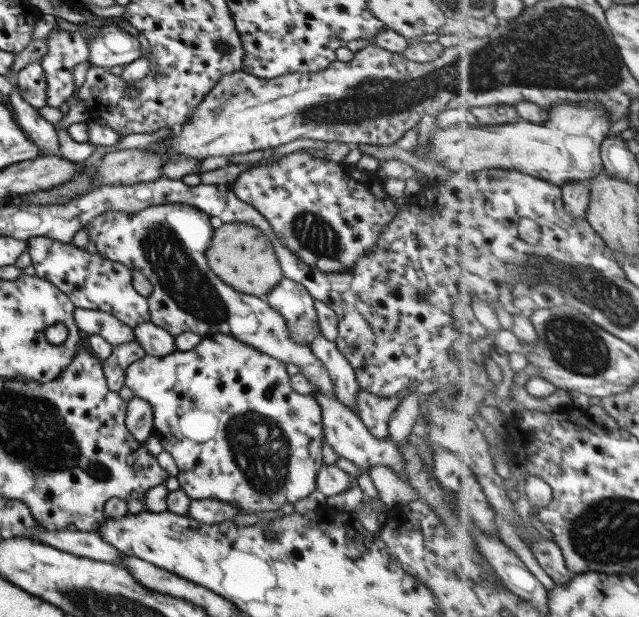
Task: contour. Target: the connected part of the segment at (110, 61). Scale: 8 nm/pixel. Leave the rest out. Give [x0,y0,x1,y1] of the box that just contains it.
[89,24,157,73]

